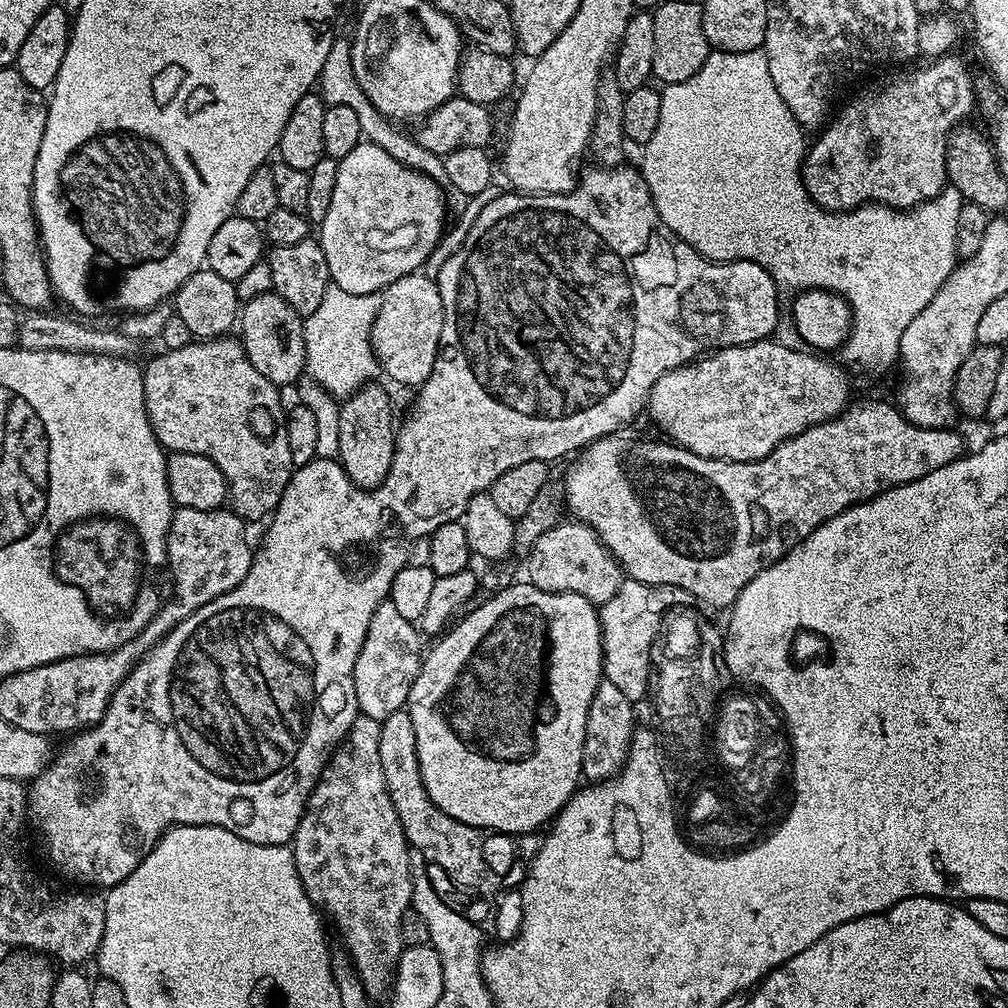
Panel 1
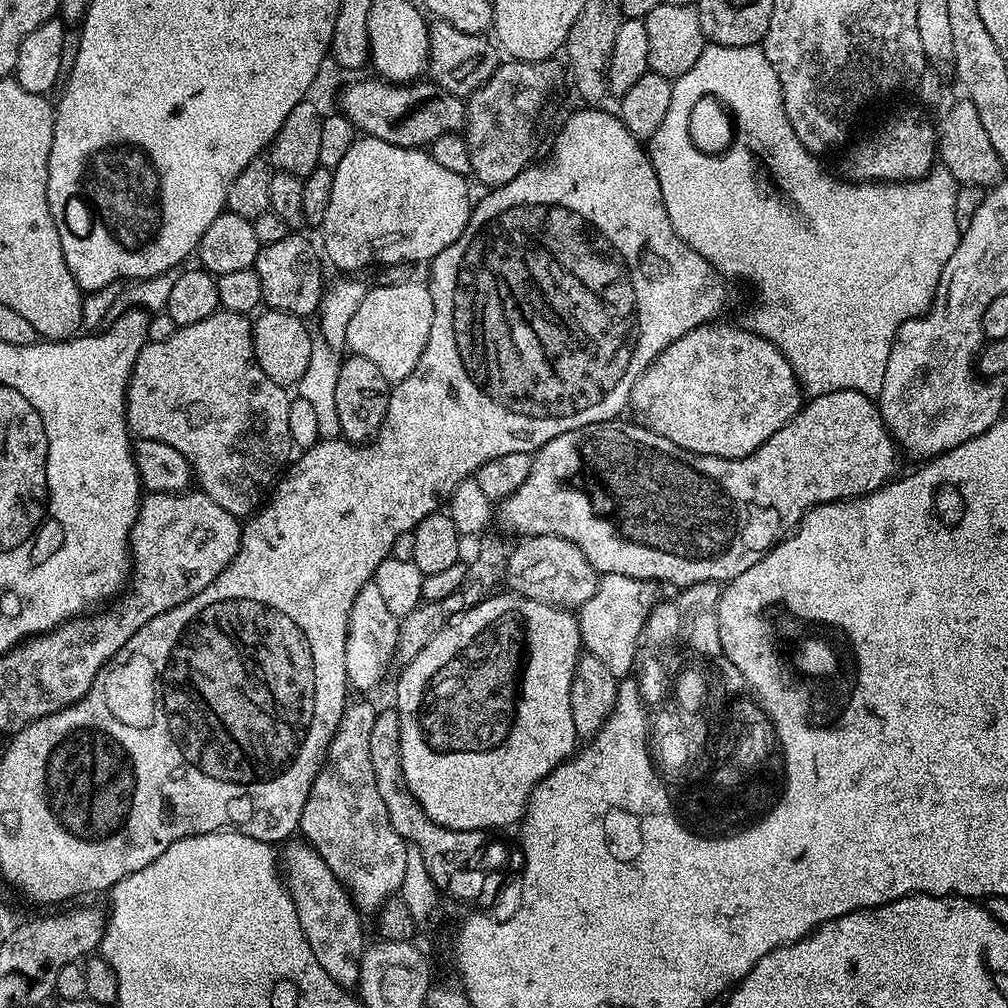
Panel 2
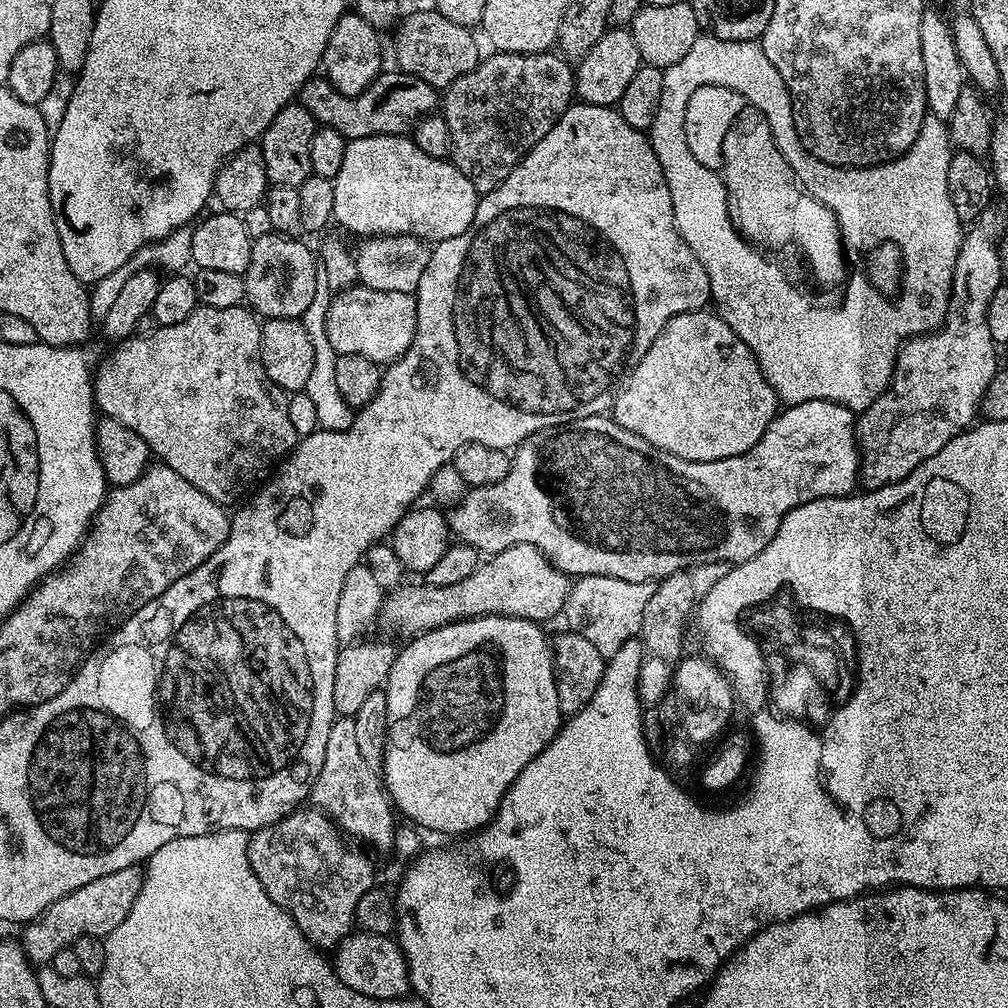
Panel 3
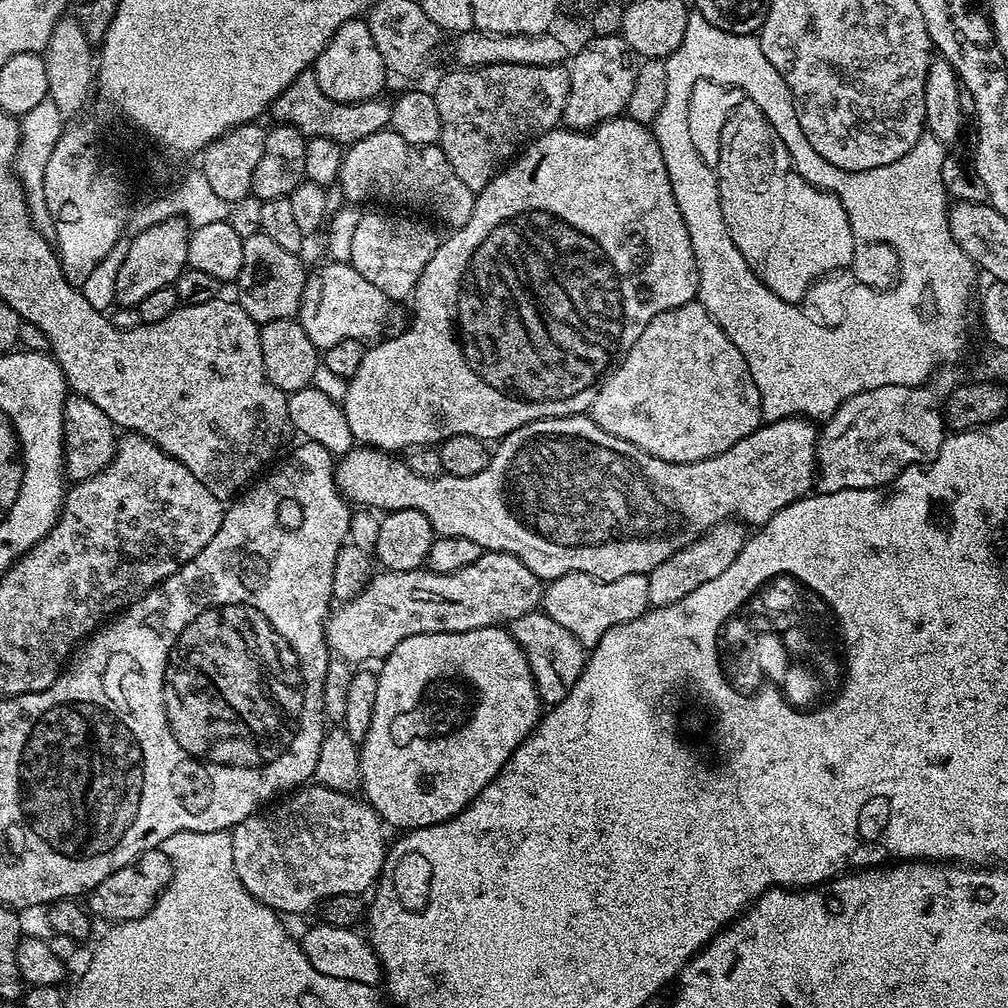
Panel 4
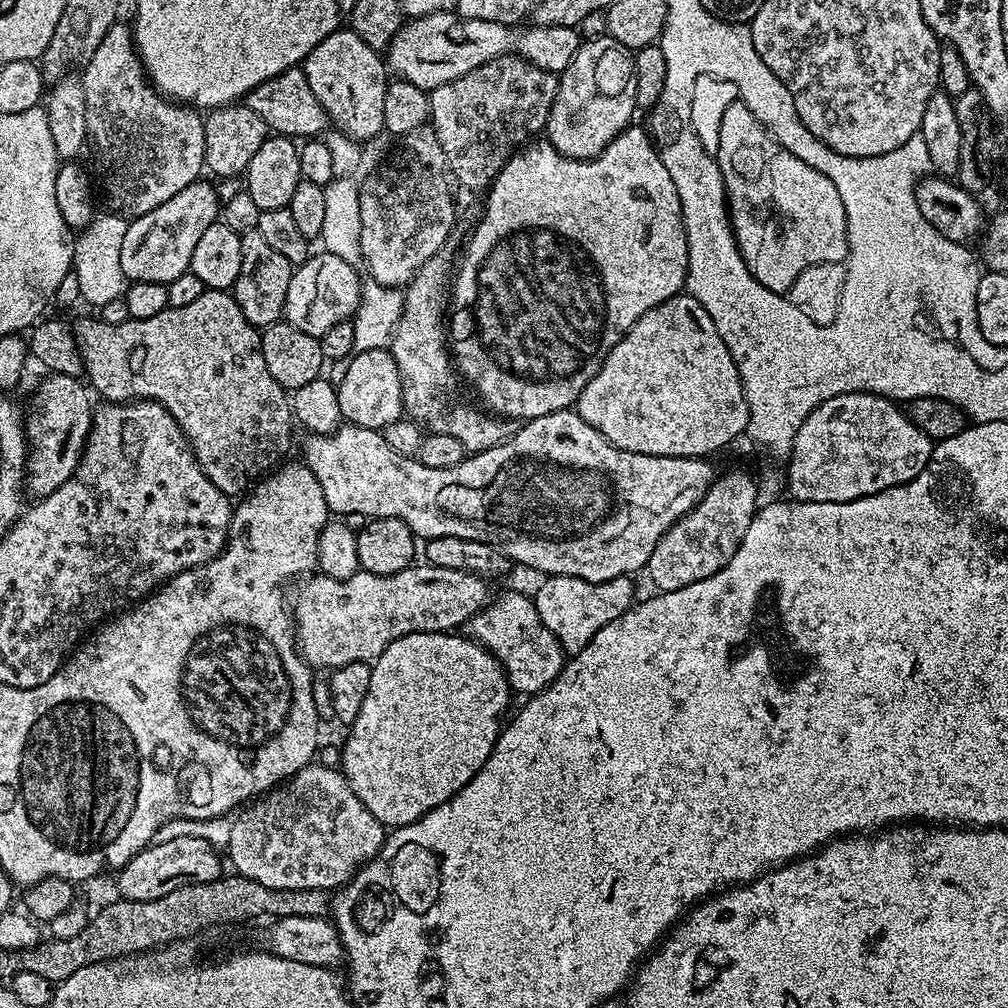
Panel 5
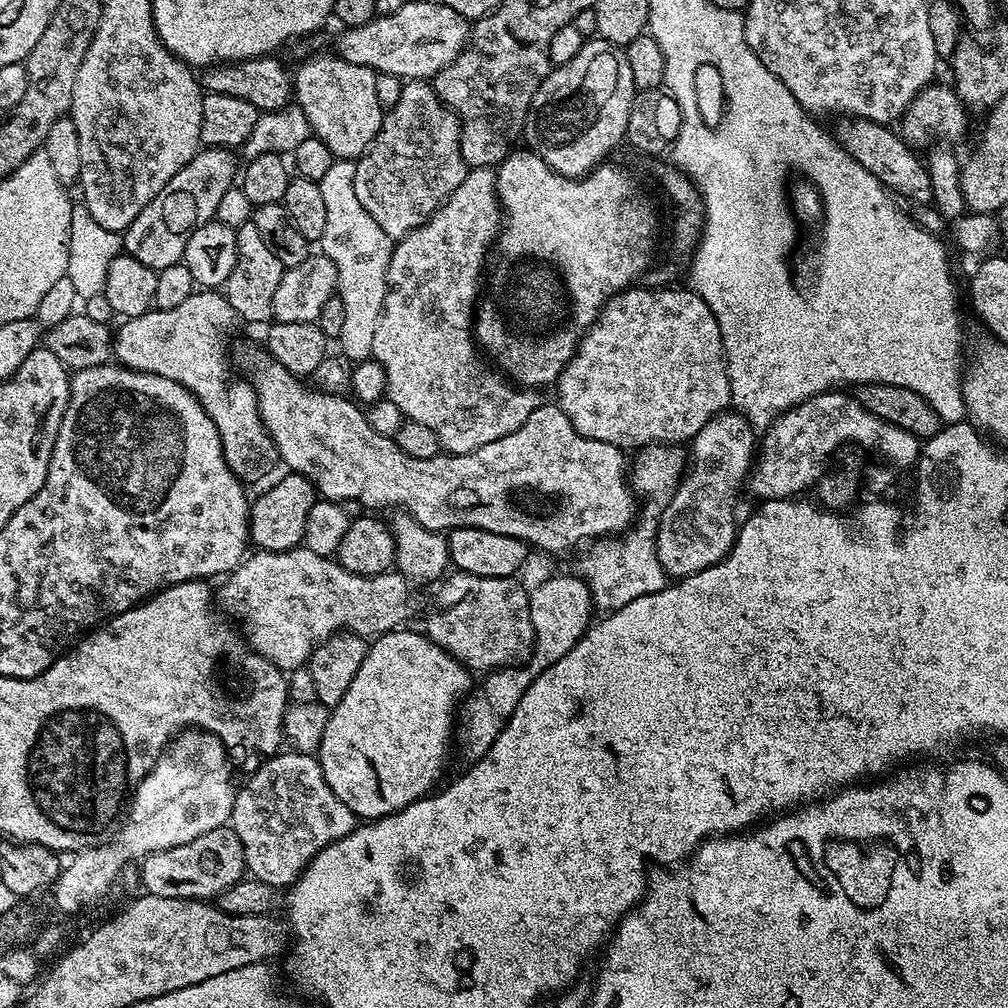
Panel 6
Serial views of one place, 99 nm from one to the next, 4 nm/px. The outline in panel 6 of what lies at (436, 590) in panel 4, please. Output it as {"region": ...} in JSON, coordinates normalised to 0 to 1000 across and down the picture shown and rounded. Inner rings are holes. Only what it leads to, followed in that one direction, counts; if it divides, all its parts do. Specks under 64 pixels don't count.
{"region":[[[301,542],[283,548],[251,547],[221,572],[220,578],[218,587],[216,583],[217,602],[219,599],[231,616],[238,615],[237,622],[246,642],[279,665],[301,664],[311,654],[313,644],[334,627],[350,627],[352,631],[372,633],[394,626],[400,620],[397,618],[409,607],[409,587],[405,584],[408,582],[396,567],[386,565],[374,571],[351,569],[332,555],[312,550],[311,546]]]}

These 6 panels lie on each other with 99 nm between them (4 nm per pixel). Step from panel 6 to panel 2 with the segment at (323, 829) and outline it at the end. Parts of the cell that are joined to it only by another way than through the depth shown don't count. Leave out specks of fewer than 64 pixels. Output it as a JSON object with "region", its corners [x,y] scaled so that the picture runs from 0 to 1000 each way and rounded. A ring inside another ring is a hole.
{"region":[[[293,833],[287,834],[282,840],[282,845],[279,844],[278,847],[278,855],[280,858],[280,867],[283,874],[283,880],[286,882],[286,885],[289,887],[290,894],[293,897],[293,905],[296,907],[297,918],[301,921],[301,926],[304,929],[304,933],[308,938],[309,945],[312,946],[312,950],[314,951],[316,958],[325,966],[329,973],[332,976],[336,977],[337,980],[342,982],[349,982],[355,978],[355,966],[357,965],[357,956],[358,956],[358,948],[361,945],[363,939],[363,932],[361,933],[361,925],[359,923],[359,912],[358,906],[350,896],[348,889],[345,886],[341,877],[338,876],[337,872],[330,867],[330,864],[327,863],[326,859],[323,858],[323,855],[319,854],[318,849],[315,847],[313,843],[312,843],[308,838],[305,837],[305,834],[295,833],[296,835],[292,835]]]}

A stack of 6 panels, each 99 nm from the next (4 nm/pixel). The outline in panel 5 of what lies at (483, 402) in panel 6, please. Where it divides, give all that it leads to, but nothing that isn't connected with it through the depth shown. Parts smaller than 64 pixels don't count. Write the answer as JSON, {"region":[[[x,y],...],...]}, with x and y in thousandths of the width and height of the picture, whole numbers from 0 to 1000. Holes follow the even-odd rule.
{"region":[[[432,256],[423,259],[418,266],[414,267],[409,278],[404,281],[401,290],[401,307],[388,335],[387,348],[395,363],[395,371],[399,379],[401,409],[426,430],[446,431],[446,435],[454,435],[454,438],[458,438],[458,442],[465,449],[486,446],[504,436],[505,433],[509,433],[514,421],[511,416],[485,411],[479,404],[471,405],[470,402],[463,401],[462,398],[452,394],[454,370],[442,328],[442,311],[446,306],[446,266],[443,266],[438,258]]]}

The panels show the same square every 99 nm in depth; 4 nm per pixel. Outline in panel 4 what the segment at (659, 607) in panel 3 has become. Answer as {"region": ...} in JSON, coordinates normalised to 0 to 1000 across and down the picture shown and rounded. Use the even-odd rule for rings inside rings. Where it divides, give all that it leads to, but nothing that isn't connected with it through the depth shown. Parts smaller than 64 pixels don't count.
{"region":[[[731,517],[712,519],[685,542],[666,551],[656,562],[642,568],[642,591],[648,602],[667,600],[699,577],[712,573],[728,558],[740,535],[739,523]]]}

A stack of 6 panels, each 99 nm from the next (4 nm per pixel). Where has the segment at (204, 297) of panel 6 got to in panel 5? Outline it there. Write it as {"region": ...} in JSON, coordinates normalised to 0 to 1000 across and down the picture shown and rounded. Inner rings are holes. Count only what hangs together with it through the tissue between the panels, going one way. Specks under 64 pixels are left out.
{"region":[[[204,288],[198,295],[193,296],[192,300],[186,301],[185,304],[165,305],[157,312],[153,312],[153,315],[145,315],[144,317],[128,315],[119,322],[107,322],[100,315],[90,317],[89,314],[83,313],[75,323],[73,321],[73,330],[74,338],[78,342],[80,358],[83,360],[82,372],[85,377],[86,375],[88,377],[86,380],[92,386],[95,384],[103,392],[102,396],[107,399],[152,397],[155,401],[162,403],[182,427],[183,434],[187,437],[190,449],[194,452],[194,457],[198,459],[200,466],[208,474],[208,478],[212,478],[212,482],[216,482],[216,486],[220,486],[223,492],[233,494],[236,491],[235,493],[237,493],[243,486],[249,485],[259,473],[269,469],[283,455],[281,452],[285,450],[286,443],[290,440],[290,423],[292,424],[287,394],[284,392],[284,386],[276,379],[272,379],[272,375],[268,375],[268,367],[264,367],[264,355],[260,355],[258,329],[244,315],[244,312],[240,312],[234,295],[225,289]]]}

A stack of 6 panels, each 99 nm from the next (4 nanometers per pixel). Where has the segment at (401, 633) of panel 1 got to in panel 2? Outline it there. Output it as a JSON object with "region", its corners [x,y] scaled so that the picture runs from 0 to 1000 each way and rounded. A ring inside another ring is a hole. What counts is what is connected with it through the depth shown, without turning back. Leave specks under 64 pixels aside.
{"region":[[[367,577],[355,587],[345,611],[343,635],[343,667],[346,680],[353,686],[369,684],[390,656],[394,632],[396,631],[396,612],[393,612],[381,596],[374,581]]]}

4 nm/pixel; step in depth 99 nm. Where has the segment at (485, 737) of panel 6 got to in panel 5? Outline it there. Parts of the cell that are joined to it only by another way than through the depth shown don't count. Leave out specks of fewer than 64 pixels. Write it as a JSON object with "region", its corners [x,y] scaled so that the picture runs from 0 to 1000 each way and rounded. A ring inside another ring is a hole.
{"region":[[[546,571],[537,576],[536,584],[530,587],[534,613],[538,613],[546,629],[554,632],[564,652],[572,651],[577,641],[581,641],[581,637],[585,637],[585,633],[597,625],[597,621],[609,617],[609,613],[616,611],[629,598],[628,576],[622,571],[614,571],[596,579],[568,571]]]}

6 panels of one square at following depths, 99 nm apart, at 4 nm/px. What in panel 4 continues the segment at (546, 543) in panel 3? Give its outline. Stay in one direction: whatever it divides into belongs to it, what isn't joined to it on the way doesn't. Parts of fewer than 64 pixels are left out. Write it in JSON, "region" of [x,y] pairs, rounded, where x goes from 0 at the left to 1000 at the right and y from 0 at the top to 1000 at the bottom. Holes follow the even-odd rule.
{"region":[[[586,412],[574,413],[551,413],[541,417],[531,417],[514,427],[510,427],[499,437],[491,441],[490,447],[484,453],[482,466],[474,466],[474,470],[466,470],[466,474],[454,474],[438,470],[431,473],[421,473],[412,469],[405,463],[400,455],[394,454],[390,449],[378,448],[375,444],[364,442],[350,442],[344,449],[338,451],[332,457],[333,485],[341,491],[341,495],[353,502],[365,505],[378,506],[382,509],[395,506],[415,506],[427,514],[427,522],[433,532],[449,532],[450,534],[466,534],[466,538],[474,538],[477,546],[485,548],[501,548],[510,550],[518,559],[528,566],[537,577],[547,577],[556,571],[566,567],[576,567],[587,571],[591,575],[612,575],[621,573],[621,569],[642,569],[650,563],[656,562],[666,551],[685,542],[689,536],[697,533],[707,522],[725,514],[738,522],[753,522],[764,518],[772,506],[784,502],[789,496],[795,496],[807,487],[812,476],[810,463],[810,438],[812,425],[805,416],[796,413],[782,413],[779,417],[763,417],[755,420],[736,438],[728,438],[724,446],[720,446],[711,452],[705,452],[699,456],[693,456],[688,460],[674,460],[673,458],[661,458],[657,454],[649,454],[649,450],[641,450],[641,446],[633,446],[625,438],[617,435],[609,435],[609,431],[601,431],[597,423],[587,418]]]}

